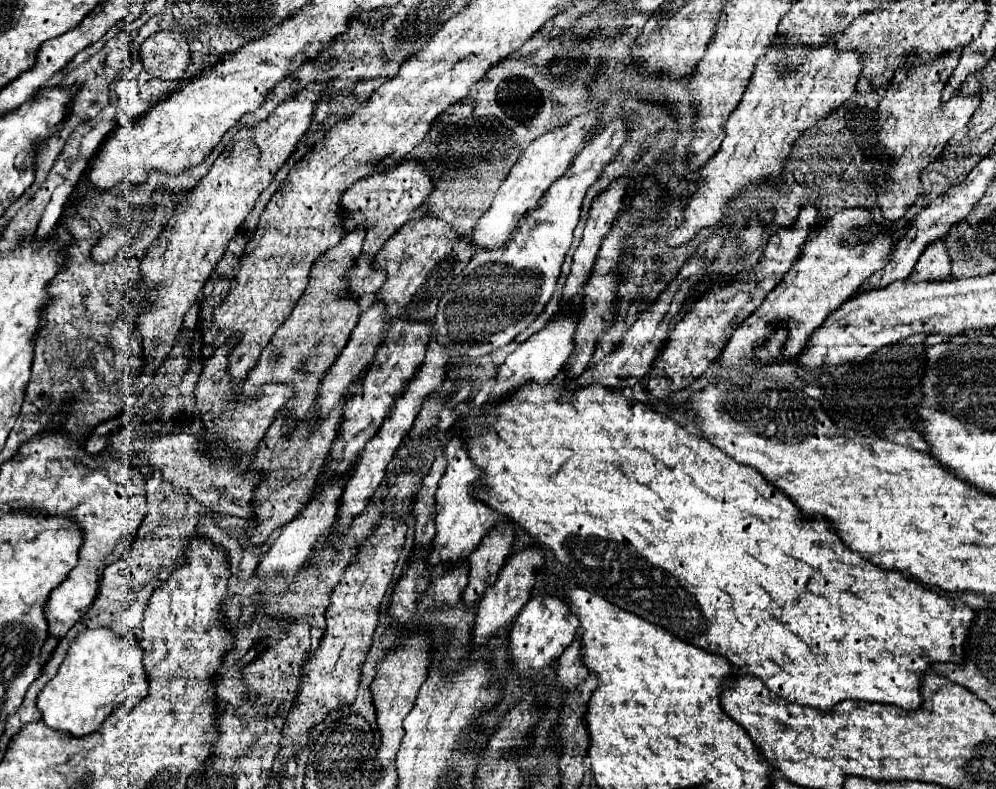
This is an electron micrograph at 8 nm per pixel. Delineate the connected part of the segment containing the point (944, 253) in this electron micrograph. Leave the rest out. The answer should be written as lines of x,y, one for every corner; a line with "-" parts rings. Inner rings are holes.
943,238
927,244
921,258
917,260
911,280
947,280
951,276
951,256

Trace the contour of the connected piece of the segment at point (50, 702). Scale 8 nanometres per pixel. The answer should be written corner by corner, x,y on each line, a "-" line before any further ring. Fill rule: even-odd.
107,628
81,632
73,640
57,676
39,692
37,708
43,714
43,722
75,738
99,730
113,706
122,704
131,709
147,696
148,682
142,660
143,649
133,634
119,638

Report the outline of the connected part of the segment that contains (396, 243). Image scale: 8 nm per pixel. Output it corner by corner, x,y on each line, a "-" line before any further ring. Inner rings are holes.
421,214
401,226
379,250
375,266
387,270
387,282
375,294
377,300
387,304
387,318
405,320
431,320
437,312
437,302
449,288
451,280
463,272
477,248
467,236
455,230
447,232
447,222

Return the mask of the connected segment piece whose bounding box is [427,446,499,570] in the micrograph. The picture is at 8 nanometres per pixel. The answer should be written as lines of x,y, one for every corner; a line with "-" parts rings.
463,446
457,450
457,456
449,464
447,472
443,474
437,494
435,494
435,538
433,538
433,550
427,558
427,570
435,568
437,564
445,562
461,562
467,558
479,542
487,536
487,532
497,524
497,512
489,510
487,504
471,496
471,488
477,486
475,480
479,476
479,468
469,460

